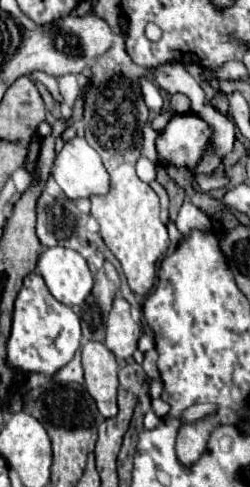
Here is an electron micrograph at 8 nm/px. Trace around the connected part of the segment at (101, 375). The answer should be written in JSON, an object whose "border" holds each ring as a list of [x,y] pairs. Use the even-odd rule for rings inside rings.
{"border":[[[86,342],[82,346],[84,384],[104,418],[118,414],[118,362],[102,342]]]}

